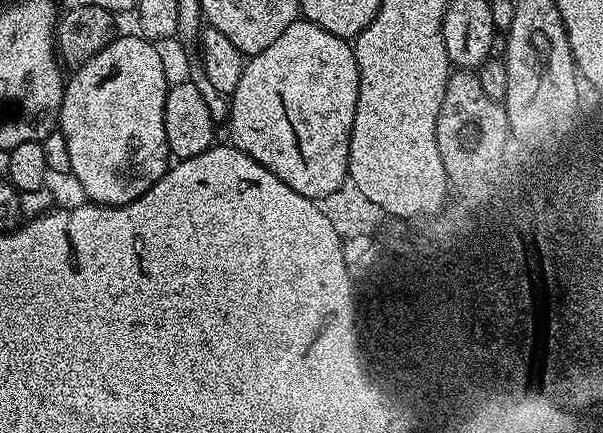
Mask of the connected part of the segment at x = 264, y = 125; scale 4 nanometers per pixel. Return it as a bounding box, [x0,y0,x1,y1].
[228,20,358,200]

